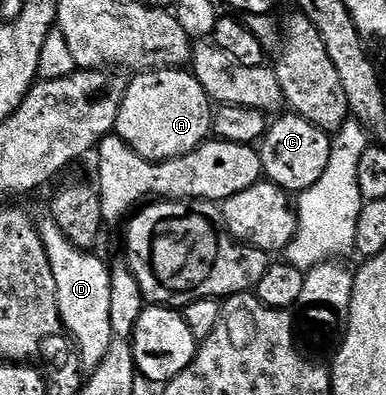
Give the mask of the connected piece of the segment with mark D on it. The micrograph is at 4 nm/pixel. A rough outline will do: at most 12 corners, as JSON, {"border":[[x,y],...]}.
{"border":[[40,221],[63,329],[80,363],[113,340],[111,270]]}

